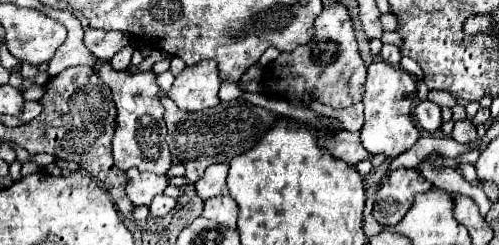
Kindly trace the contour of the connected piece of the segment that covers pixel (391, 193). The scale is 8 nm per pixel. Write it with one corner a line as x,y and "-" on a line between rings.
395,169
375,193
373,217
379,225
397,225
413,205
417,193
431,189
431,183
417,169

